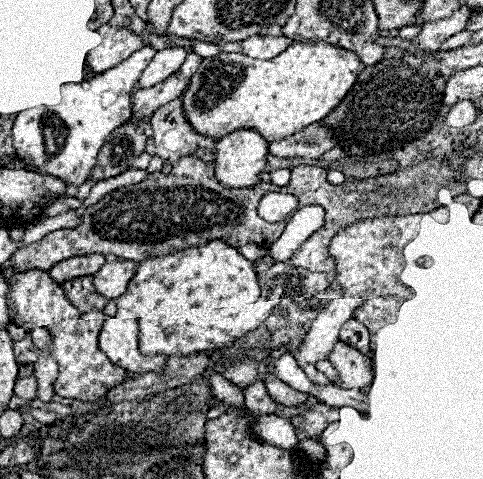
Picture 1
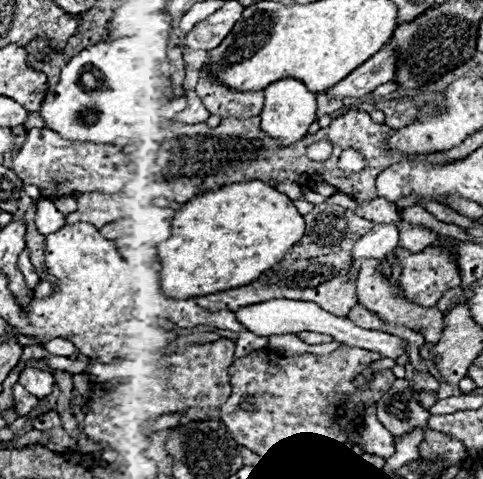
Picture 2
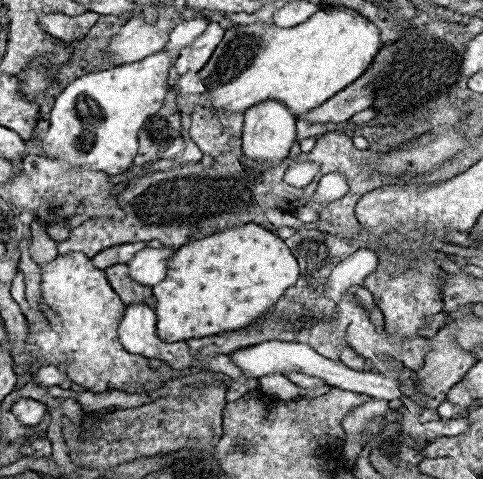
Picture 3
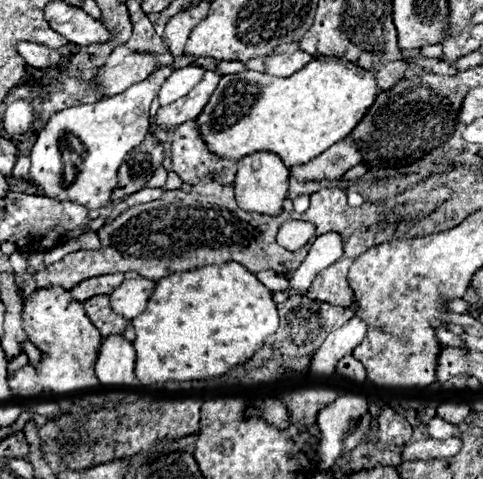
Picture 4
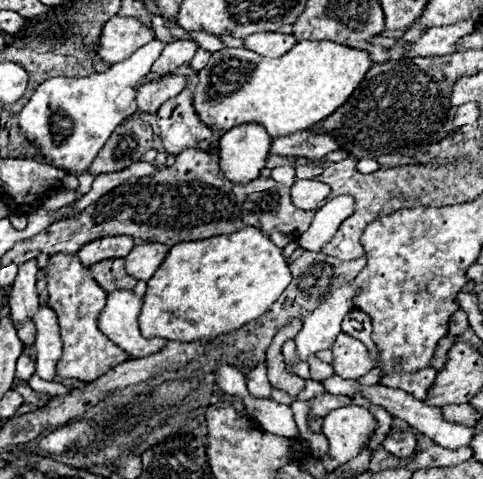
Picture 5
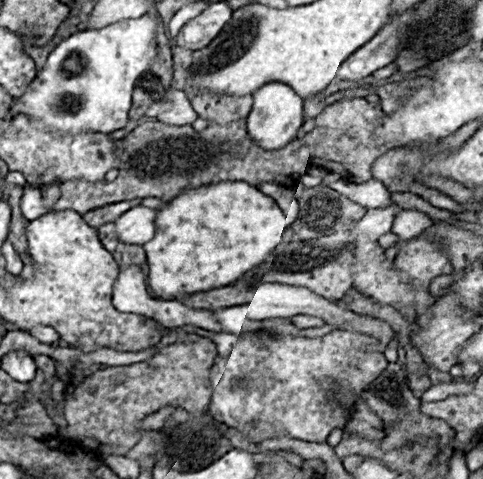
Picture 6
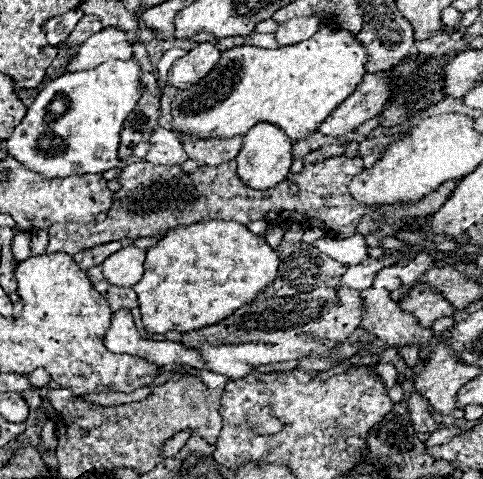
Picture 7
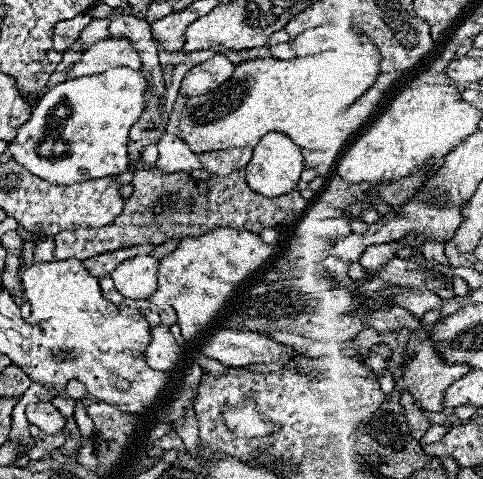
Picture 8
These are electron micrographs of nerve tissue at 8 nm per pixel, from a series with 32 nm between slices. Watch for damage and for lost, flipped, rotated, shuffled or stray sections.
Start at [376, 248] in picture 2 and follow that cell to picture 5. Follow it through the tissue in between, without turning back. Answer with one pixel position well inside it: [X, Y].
[320, 329]

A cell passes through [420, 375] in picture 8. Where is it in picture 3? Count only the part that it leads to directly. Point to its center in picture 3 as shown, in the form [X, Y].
[445, 366]

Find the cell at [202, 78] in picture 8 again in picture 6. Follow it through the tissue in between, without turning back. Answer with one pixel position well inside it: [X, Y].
[198, 33]

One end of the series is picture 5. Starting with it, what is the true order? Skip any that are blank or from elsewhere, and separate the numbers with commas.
5, 1, 4, 3, 2, 6, 7, 8

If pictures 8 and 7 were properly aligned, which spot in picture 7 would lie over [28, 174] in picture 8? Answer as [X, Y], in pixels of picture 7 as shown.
[21, 171]

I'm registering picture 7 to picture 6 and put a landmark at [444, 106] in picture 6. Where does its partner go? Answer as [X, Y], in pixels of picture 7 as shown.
[424, 162]

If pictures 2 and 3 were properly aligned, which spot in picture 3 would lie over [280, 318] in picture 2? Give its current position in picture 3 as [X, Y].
[273, 361]

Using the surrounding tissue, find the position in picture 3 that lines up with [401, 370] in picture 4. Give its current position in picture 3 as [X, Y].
[409, 300]

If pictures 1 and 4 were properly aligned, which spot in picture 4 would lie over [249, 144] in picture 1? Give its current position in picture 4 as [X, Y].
[268, 166]

